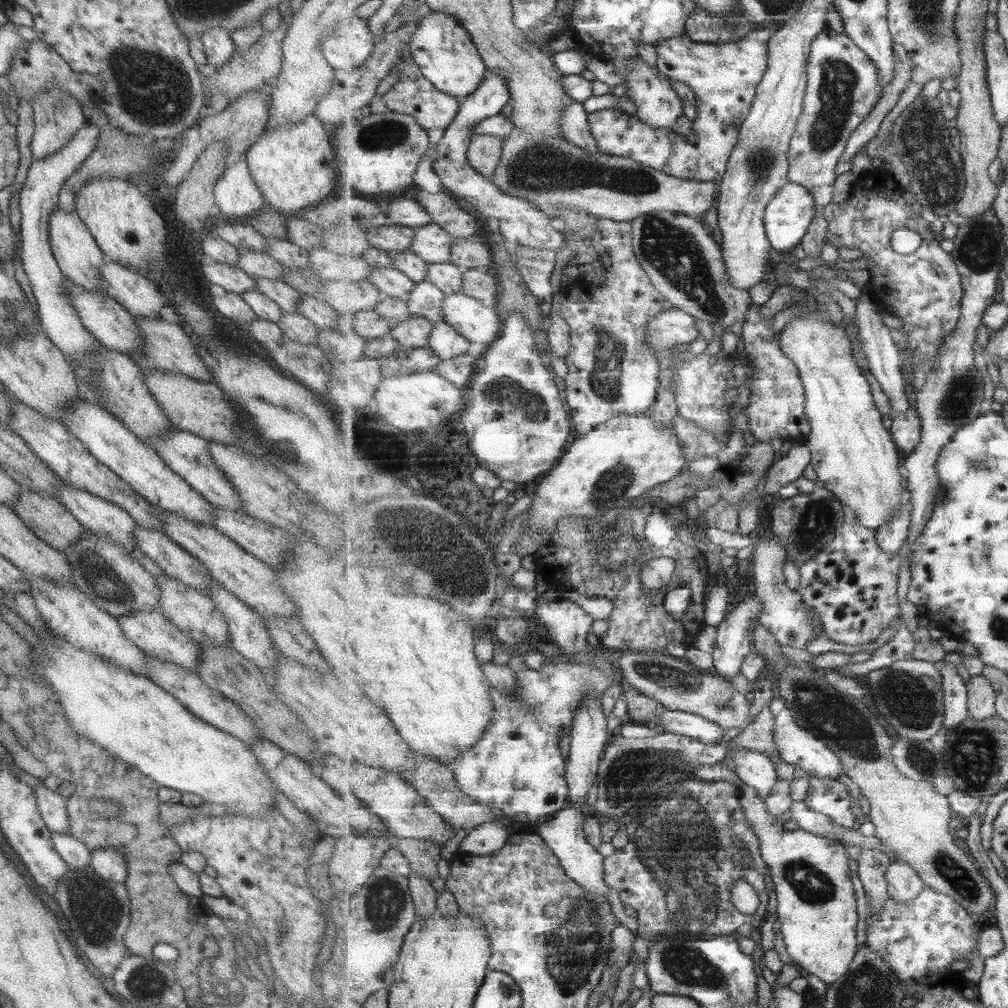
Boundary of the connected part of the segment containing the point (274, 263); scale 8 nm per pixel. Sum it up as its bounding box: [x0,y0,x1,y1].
[237,249,285,280]

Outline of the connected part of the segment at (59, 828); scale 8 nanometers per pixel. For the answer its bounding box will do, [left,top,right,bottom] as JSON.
[32,782,70,834]

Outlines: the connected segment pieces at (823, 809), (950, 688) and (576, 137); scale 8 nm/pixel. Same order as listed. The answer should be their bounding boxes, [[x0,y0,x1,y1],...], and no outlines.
[[805,776,861,829],[940,661,970,730],[561,103,601,154]]

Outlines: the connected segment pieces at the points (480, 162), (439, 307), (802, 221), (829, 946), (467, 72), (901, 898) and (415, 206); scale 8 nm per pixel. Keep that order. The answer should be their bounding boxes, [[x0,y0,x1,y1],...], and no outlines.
[[469,136,504,176],[406,280,446,323],[765,182,817,255],[741,784,860,986],[410,10,490,100],[887,861,928,904],[384,198,434,230]]

